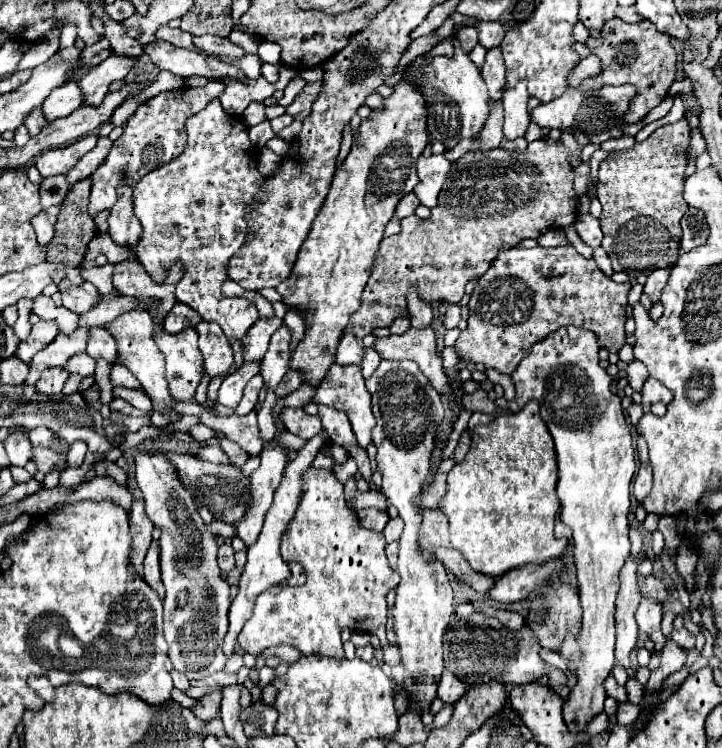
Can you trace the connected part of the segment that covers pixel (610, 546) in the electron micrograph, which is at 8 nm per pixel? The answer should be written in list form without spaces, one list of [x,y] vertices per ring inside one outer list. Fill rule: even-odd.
[[[562,327],[560,331],[552,333],[550,337],[546,337],[540,345],[534,345],[530,349],[530,353],[520,361],[520,367],[516,367],[516,371],[510,375],[514,385],[516,385],[516,397],[508,403],[510,411],[520,411],[528,401],[536,399],[540,403],[540,411],[542,411],[542,419],[546,421],[548,429],[550,429],[550,435],[554,437],[554,445],[556,445],[556,457],[558,457],[558,487],[556,487],[556,495],[560,499],[560,505],[562,505],[562,511],[560,511],[560,519],[562,523],[566,523],[574,535],[574,563],[576,563],[576,571],[578,571],[578,585],[580,585],[580,603],[582,603],[582,629],[578,635],[568,635],[564,645],[562,645],[562,653],[570,659],[576,661],[576,679],[578,683],[574,685],[568,701],[564,703],[564,721],[568,725],[570,731],[584,731],[588,721],[592,717],[596,717],[602,709],[604,709],[604,699],[606,699],[606,693],[604,693],[604,681],[606,677],[610,675],[612,667],[614,667],[614,599],[616,599],[616,593],[618,593],[618,573],[624,565],[624,561],[628,559],[630,555],[630,539],[628,539],[628,513],[630,513],[630,483],[632,483],[632,477],[636,473],[636,461],[634,461],[634,447],[632,447],[632,435],[630,435],[630,427],[624,419],[624,413],[622,413],[622,407],[620,407],[620,397],[618,395],[612,395],[610,393],[610,383],[612,383],[612,377],[596,363],[596,349],[600,349],[598,341],[596,341],[596,335],[592,335],[592,331],[588,329],[580,329],[580,327]]]

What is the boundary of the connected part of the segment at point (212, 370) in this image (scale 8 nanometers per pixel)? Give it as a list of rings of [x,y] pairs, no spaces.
[[[198,323],[196,331],[200,335],[200,353],[204,355],[204,369],[210,377],[214,375],[222,375],[228,373],[228,369],[234,363],[232,357],[232,347],[226,339],[226,335],[220,331],[220,327],[216,323]]]

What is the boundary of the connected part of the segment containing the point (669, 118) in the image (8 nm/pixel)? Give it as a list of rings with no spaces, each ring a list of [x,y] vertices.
[[[677,95],[674,99],[674,103],[670,112],[665,117],[650,123],[650,125],[646,125],[646,127],[644,127],[646,131],[642,129],[642,131],[640,131],[638,135],[636,135],[636,139],[638,139],[638,141],[642,141],[642,139],[646,139],[646,137],[648,137],[648,135],[650,135],[650,133],[652,133],[652,131],[655,131],[658,127],[661,127],[669,123],[674,123],[683,117],[684,117],[683,98],[681,95]]]

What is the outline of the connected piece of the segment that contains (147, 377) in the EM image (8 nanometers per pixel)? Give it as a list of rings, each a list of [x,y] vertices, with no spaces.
[[[128,311],[126,315],[120,315],[120,319],[112,321],[106,327],[116,343],[118,343],[118,359],[116,363],[122,363],[128,367],[128,371],[140,381],[142,389],[148,393],[154,405],[172,405],[176,403],[168,391],[168,381],[164,379],[164,355],[160,355],[160,349],[156,347],[156,341],[152,339],[154,331],[154,319],[148,311]]]

